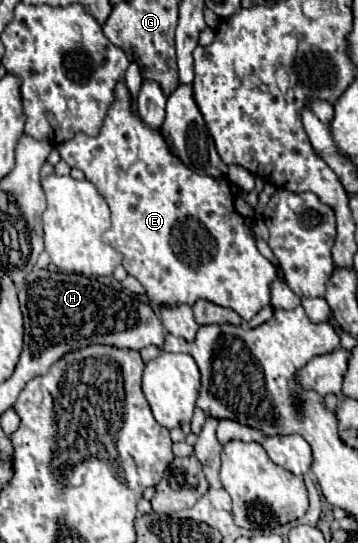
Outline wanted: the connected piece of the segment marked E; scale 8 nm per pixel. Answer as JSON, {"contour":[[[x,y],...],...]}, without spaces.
{"contour":[[[126,85],[118,87],[118,99],[114,101],[114,107],[110,107],[98,137],[78,133],[56,149],[60,157],[70,167],[78,167],[106,199],[112,213],[112,227],[102,239],[124,255],[122,267],[142,283],[154,305],[178,307],[194,305],[198,299],[204,299],[234,309],[244,321],[250,321],[262,309],[262,303],[264,307],[270,305],[270,283],[276,269],[256,249],[252,237],[254,211],[244,201],[246,193],[228,181],[198,175],[174,157],[162,135],[148,129],[140,117],[130,113],[130,93]]]}

